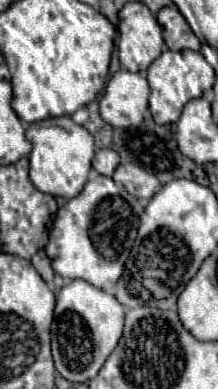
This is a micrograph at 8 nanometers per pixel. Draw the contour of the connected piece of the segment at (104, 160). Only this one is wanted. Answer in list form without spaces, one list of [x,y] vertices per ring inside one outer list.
[[[112,148],[96,150],[94,160],[92,160],[92,168],[94,168],[98,174],[104,174],[104,176],[112,176],[118,164],[120,164],[120,156],[118,156]]]

